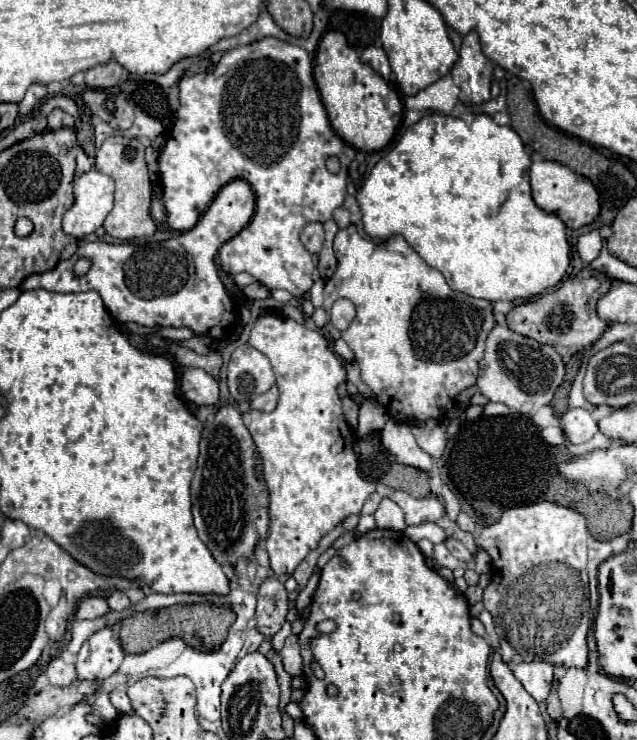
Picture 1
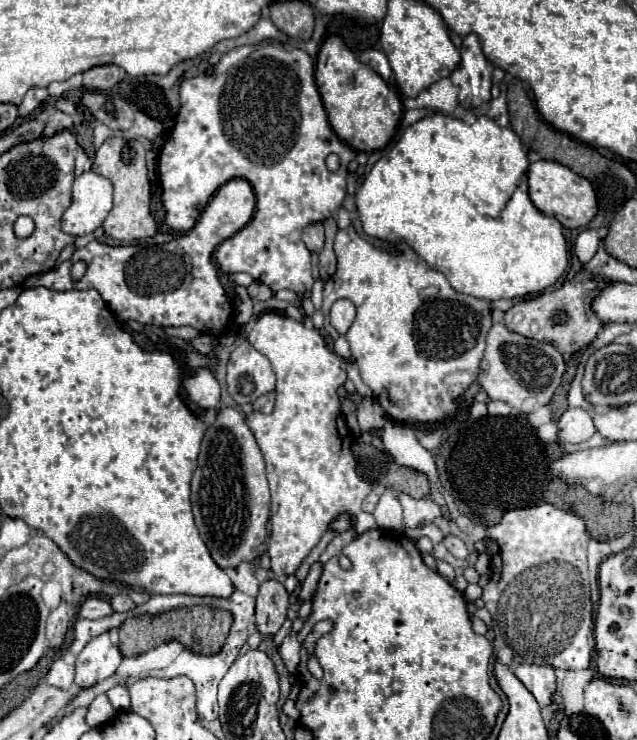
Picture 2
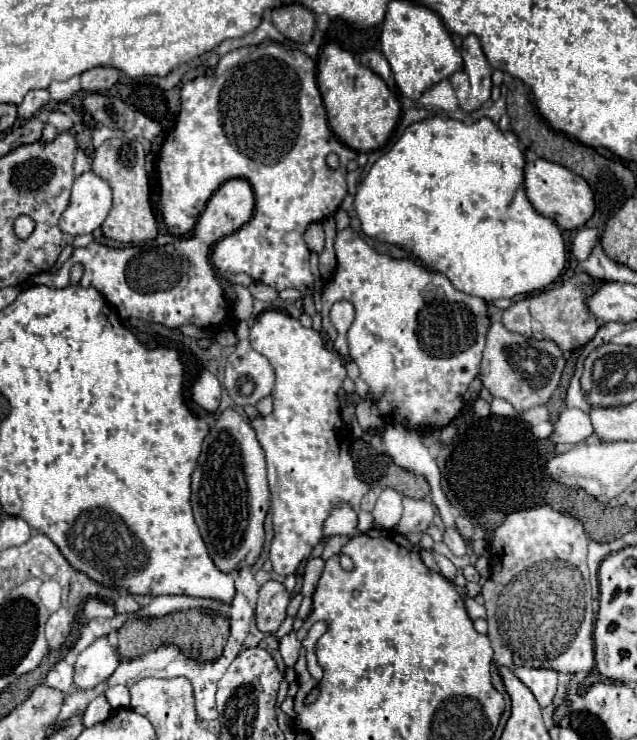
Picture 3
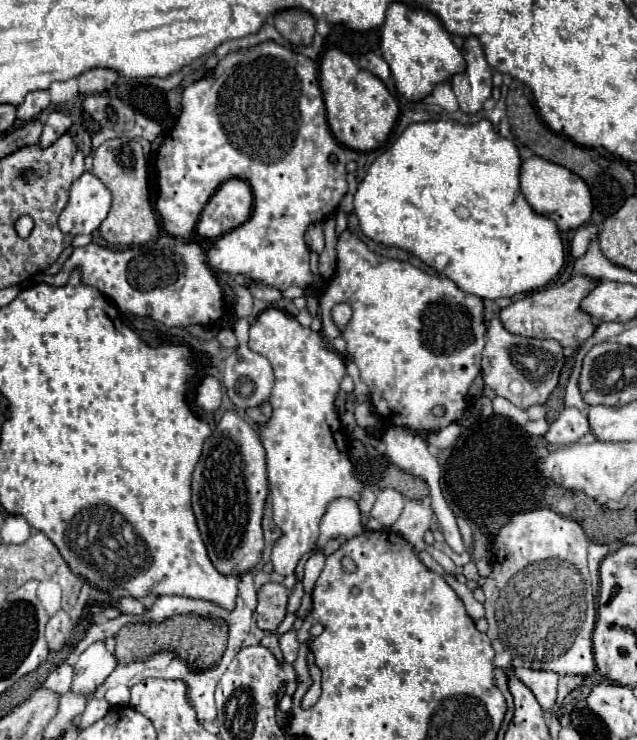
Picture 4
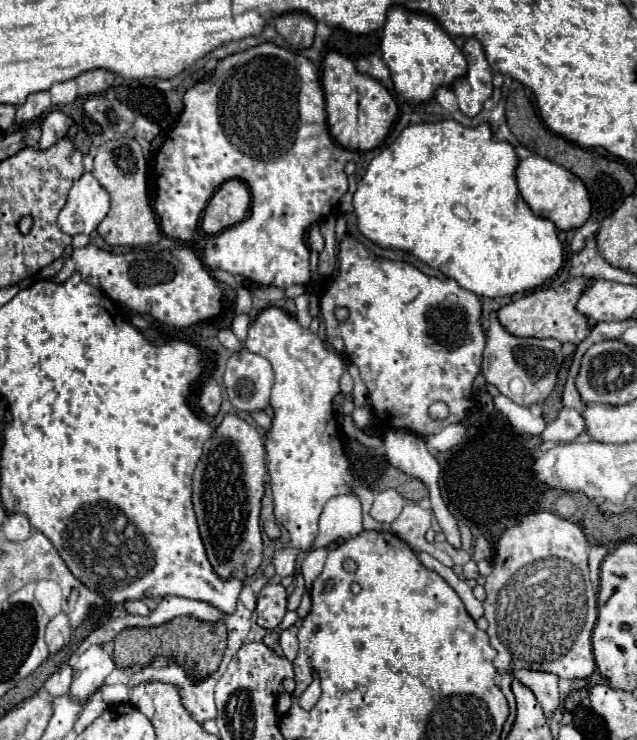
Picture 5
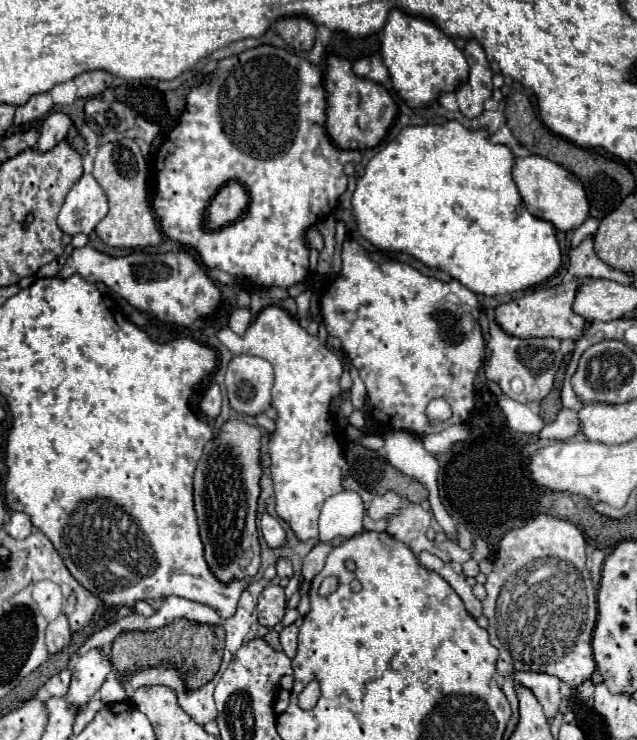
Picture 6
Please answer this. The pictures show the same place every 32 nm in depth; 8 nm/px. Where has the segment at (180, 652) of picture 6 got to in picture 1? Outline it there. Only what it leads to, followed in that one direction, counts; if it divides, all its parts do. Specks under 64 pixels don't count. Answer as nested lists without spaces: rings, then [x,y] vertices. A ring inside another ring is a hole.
[[[190,604],[190,606],[172,606],[158,612],[138,612],[122,622],[120,642],[126,654],[148,652],[156,644],[170,638],[182,638],[194,650],[214,650],[226,640],[226,634],[234,624],[234,620],[236,614],[230,608],[220,608],[214,604]]]

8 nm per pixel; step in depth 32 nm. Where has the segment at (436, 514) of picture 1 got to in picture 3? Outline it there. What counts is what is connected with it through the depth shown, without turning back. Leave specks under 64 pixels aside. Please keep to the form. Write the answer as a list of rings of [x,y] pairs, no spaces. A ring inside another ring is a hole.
[[[404,498],[404,514],[402,514],[396,530],[400,534],[404,534],[418,550],[422,550],[420,538],[422,538],[424,530],[432,524],[434,516],[436,516],[436,508],[430,502]]]

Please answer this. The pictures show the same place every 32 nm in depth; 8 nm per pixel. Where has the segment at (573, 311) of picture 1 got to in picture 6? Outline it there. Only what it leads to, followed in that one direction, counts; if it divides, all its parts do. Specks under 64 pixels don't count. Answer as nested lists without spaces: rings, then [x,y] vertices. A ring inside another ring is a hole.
[[[568,282],[568,284],[558,284],[554,288],[540,288],[540,290],[534,290],[534,292],[526,292],[524,296],[510,300],[508,304],[500,304],[494,310],[496,312],[496,324],[506,334],[518,336],[518,338],[556,336],[560,340],[564,340],[564,338],[578,340],[584,334],[586,320],[572,312],[576,288],[578,288],[578,282]]]

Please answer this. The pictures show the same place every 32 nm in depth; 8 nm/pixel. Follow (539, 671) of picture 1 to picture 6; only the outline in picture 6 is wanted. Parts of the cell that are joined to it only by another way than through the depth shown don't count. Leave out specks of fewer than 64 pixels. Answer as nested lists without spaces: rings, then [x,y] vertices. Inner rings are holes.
[[[514,672],[516,684],[532,690],[532,694],[538,698],[538,702],[544,708],[544,714],[548,720],[552,720],[560,708],[560,680],[556,676],[538,674],[538,672]]]

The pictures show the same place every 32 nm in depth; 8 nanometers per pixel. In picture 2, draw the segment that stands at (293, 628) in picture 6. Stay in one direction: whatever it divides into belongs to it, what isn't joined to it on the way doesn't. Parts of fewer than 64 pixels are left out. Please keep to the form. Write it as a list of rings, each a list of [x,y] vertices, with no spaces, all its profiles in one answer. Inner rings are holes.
[[[294,632],[288,634],[284,638],[284,642],[280,644],[280,656],[282,656],[288,672],[292,672],[292,674],[296,674],[296,666],[300,662],[300,648],[302,648],[302,644],[296,640]]]

